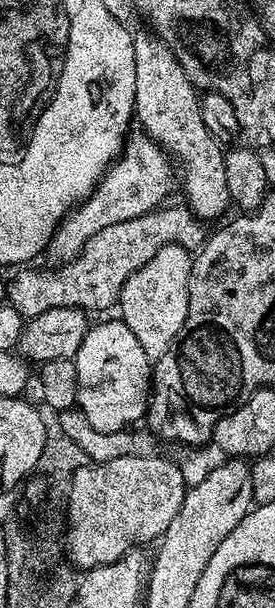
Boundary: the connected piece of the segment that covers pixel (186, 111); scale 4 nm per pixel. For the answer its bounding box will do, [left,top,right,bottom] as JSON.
[133,27,230,223]

